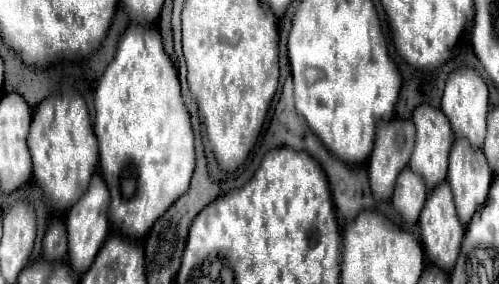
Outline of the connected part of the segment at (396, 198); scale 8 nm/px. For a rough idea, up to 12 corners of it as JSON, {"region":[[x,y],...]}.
{"region":[[405,168],[397,178],[393,208],[417,222],[427,190]]}

